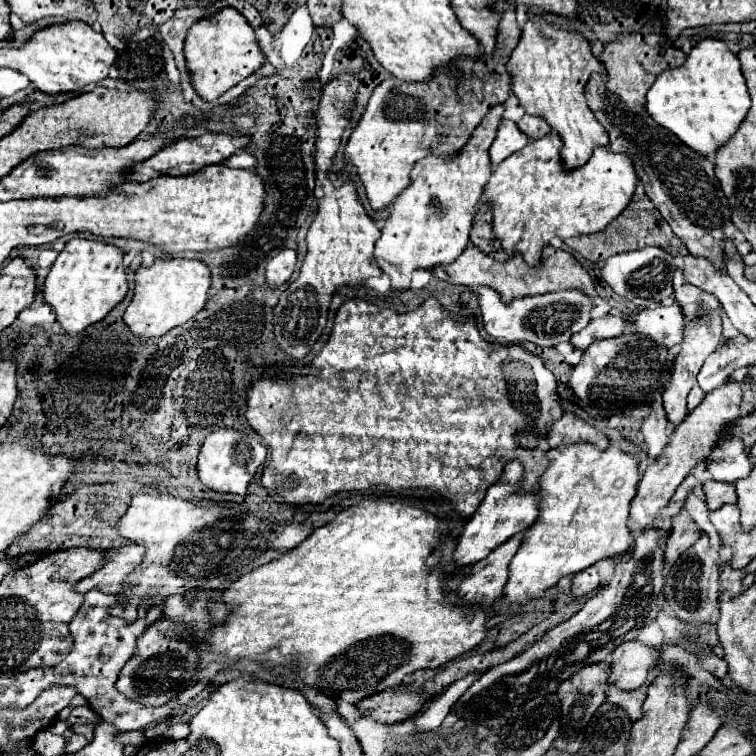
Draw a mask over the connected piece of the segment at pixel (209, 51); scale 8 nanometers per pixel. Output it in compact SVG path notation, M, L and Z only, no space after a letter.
M223 6L213 16L199 18L193 26L189 26L185 38L185 58L187 68L193 74L191 82L205 100L219 98L225 90L253 74L265 62L251 26L247 26L245 18L231 6Z

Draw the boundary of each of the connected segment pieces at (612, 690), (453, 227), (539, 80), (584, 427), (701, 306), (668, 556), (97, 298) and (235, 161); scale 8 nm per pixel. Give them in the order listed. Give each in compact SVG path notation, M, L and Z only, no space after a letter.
M609 684L607 688L607 702L613 702L617 706L621 706L629 718L633 718L633 722L641 716L641 706L645 700L645 690L621 690L615 684Z
M505 106L491 108L485 120L473 130L469 142L449 160L429 154L413 166L409 186L397 196L389 218L375 244L375 260L391 278L393 290L405 290L415 268L433 268L453 262L469 244L469 230L491 176L489 146L495 140Z
M529 14L523 24L521 40L507 62L513 94L519 98L519 104L527 114L545 118L549 126L559 132L563 138L561 156L569 170L585 164L595 146L609 146L605 128L589 110L583 96L591 72L599 70L603 70L603 62L595 58L589 42L579 32L555 28L543 18L543 14Z
M565 412L559 420L553 422L551 430L549 430L549 446L563 446L563 444L569 444L569 442L581 442L581 440L587 440L587 442L593 442L601 448L609 446L609 438L597 430L595 426L587 424L585 420L581 420L579 416L571 414L571 412Z
M677 268L675 274L673 274L673 288L675 288L677 302L685 310L687 326L685 326L685 338L683 338L683 344L681 344L681 352L675 358L673 382L669 384L669 390L663 394L663 406L665 406L665 412L667 412L667 418L669 418L671 426L677 428L685 420L685 416L689 414L689 410L685 406L687 404L685 400L687 400L689 390L695 384L695 376L699 374L705 358L709 354L713 354L713 350L723 342L723 336L721 336L721 304L717 302L717 298L713 298L713 294L709 294L705 290L699 290L697 286L685 282L681 268Z
M681 510L677 516L671 520L671 532L667 538L667 548L665 548L665 562L673 564L689 546L693 546L701 538L701 530L697 524L691 520L691 516Z
M71 238L65 244L43 284L45 302L55 310L57 322L67 334L79 334L89 324L103 320L105 314L125 298L127 290L129 284L123 250L119 246L87 238Z
M237 152L231 160L225 160L225 166L229 168L253 168L255 166L255 154L251 152Z

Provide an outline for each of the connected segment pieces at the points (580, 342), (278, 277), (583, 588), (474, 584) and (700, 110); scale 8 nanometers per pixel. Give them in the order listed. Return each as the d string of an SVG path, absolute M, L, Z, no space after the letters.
M607 314L603 318L591 320L587 328L583 328L577 334L573 334L571 342L575 344L575 348L587 350L589 344L593 344L595 340L603 340L603 338L613 338L613 336L627 334L631 330L629 324L631 324L629 316L625 316L625 314Z
M281 250L269 264L267 264L267 282L269 286L281 286L285 284L297 264L297 252L295 250Z
M589 566L589 568L585 568L585 570L581 570L579 574L573 576L573 586L571 586L573 596L581 598L581 596L585 596L585 594L589 594L589 592L593 592L597 588L599 588L597 566Z
M525 532L511 536L505 544L497 546L487 558L473 566L471 574L459 586L459 594L463 596L465 604L489 606L503 594L509 576L509 562L519 550L523 536Z
M703 38L689 52L683 66L663 70L647 92L649 116L671 130L689 148L713 158L719 146L723 146L743 122L749 110L749 92L741 74L739 60L723 40Z

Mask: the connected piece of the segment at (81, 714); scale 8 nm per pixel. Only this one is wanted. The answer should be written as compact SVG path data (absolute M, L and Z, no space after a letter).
M88 705L85 706L76 707L71 711L69 717L65 720L69 727L71 727L73 724L76 723L83 724L97 723L98 717L95 714L95 712L93 712L91 708L88 707Z

